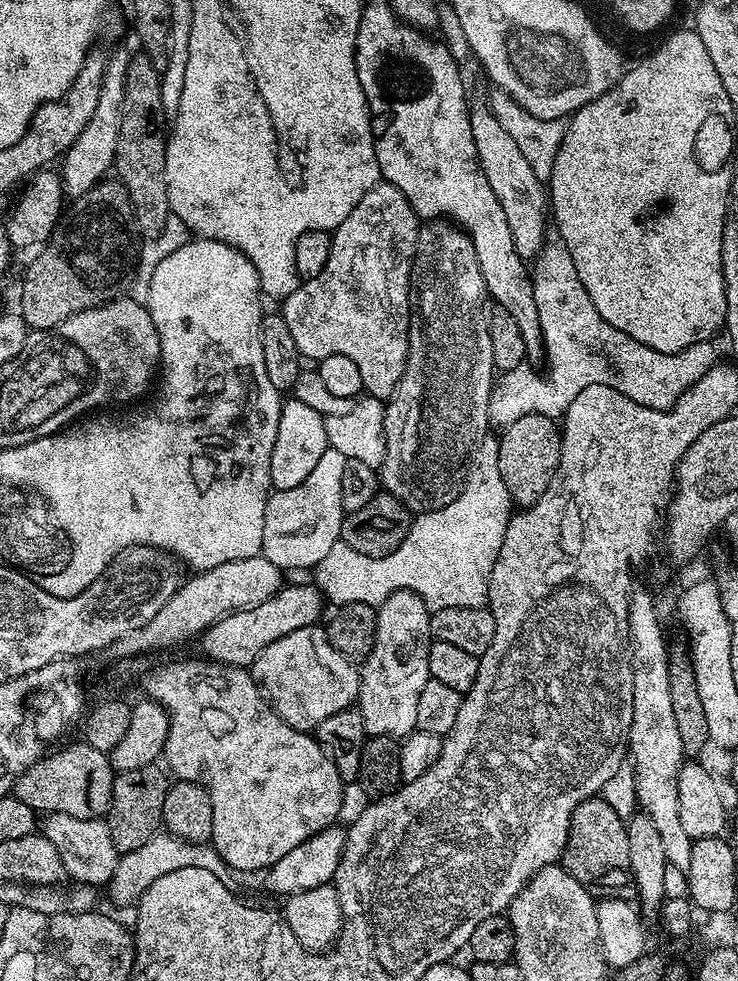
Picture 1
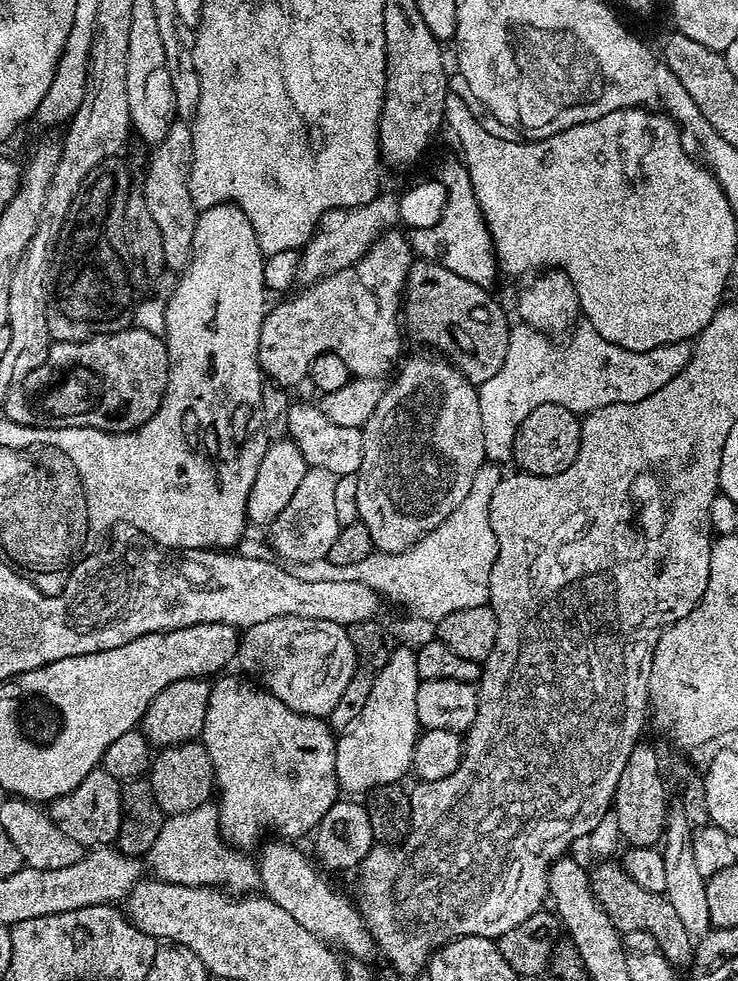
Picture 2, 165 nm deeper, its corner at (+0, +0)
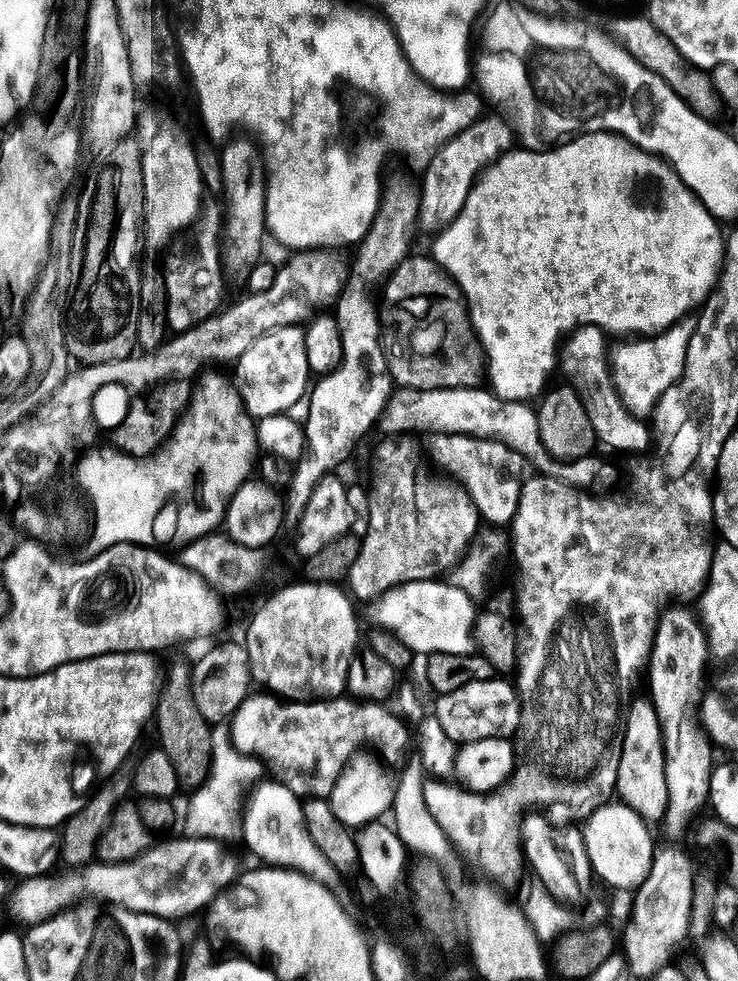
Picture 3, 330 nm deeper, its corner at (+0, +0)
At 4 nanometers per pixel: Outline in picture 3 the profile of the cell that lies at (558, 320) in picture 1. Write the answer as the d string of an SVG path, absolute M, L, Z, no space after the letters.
M695 319L679 320L664 332L654 336L636 338L631 341L632 349L628 356L616 356L612 360L612 384L617 396L631 412L637 414L651 413L656 407L658 398L670 386L674 386L684 372L686 362L686 346L690 346L690 338L694 334Z

